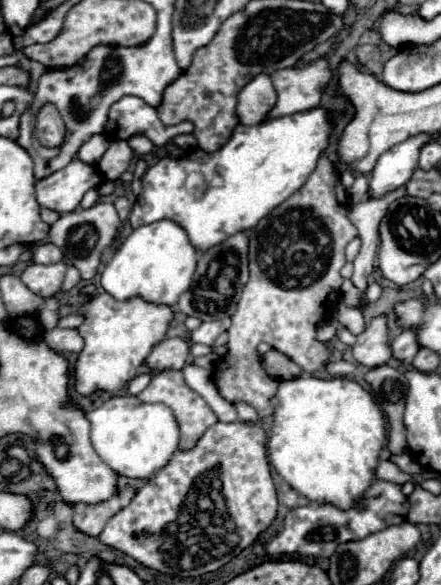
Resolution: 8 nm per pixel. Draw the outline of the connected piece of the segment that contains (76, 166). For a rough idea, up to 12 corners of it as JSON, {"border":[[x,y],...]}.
{"border":[[74,158],[36,182],[42,208],[66,214],[102,182],[96,166]]}

